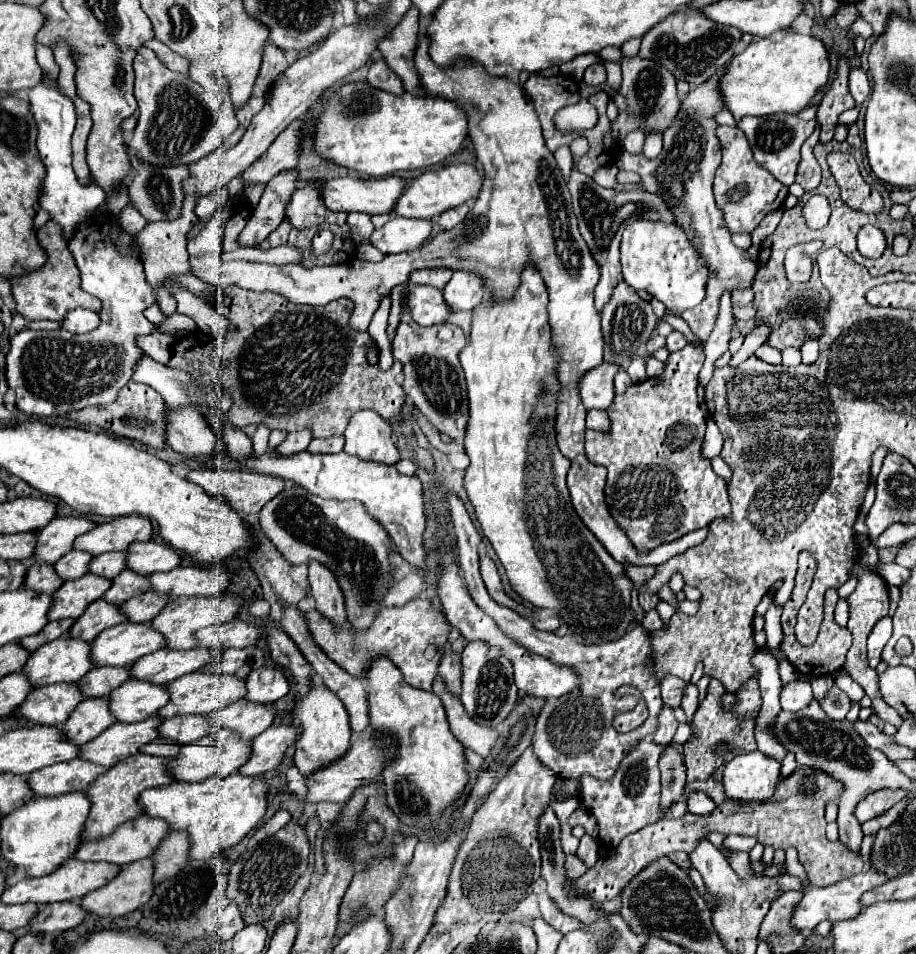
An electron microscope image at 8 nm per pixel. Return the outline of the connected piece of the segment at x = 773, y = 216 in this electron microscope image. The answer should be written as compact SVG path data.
M782 209L772 211L770 215L766 215L766 217L760 221L760 225L752 231L752 245L754 245L754 247L760 247L760 243L778 227L780 217L782 217Z

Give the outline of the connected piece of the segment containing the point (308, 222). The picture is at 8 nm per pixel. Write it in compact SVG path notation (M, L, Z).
M310 181L304 187L294 191L286 207L286 217L296 229L308 229L314 225L322 225L324 221L344 225L348 215L326 209L322 199L322 185L318 185L316 181Z

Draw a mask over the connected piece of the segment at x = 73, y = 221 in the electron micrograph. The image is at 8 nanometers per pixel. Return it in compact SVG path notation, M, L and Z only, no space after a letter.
M42 79L40 85L30 89L30 105L38 125L38 153L46 167L46 177L42 179L42 189L36 207L50 213L50 221L54 221L62 229L62 237L68 243L74 237L76 229L92 215L92 211L104 203L106 193L96 183L82 187L72 171L70 135L76 125L72 101L58 91L58 85L46 85L46 81Z

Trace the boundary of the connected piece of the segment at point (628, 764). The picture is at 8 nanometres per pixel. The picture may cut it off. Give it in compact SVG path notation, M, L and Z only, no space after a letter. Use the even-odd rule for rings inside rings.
M642 739L634 745L632 751L624 755L616 773L608 781L598 781L594 777L580 777L580 801L586 811L598 821L598 839L604 847L614 849L626 835L644 829L650 823L656 823L662 813L658 807L660 801L660 769L658 757L662 753L662 745L654 741Z

